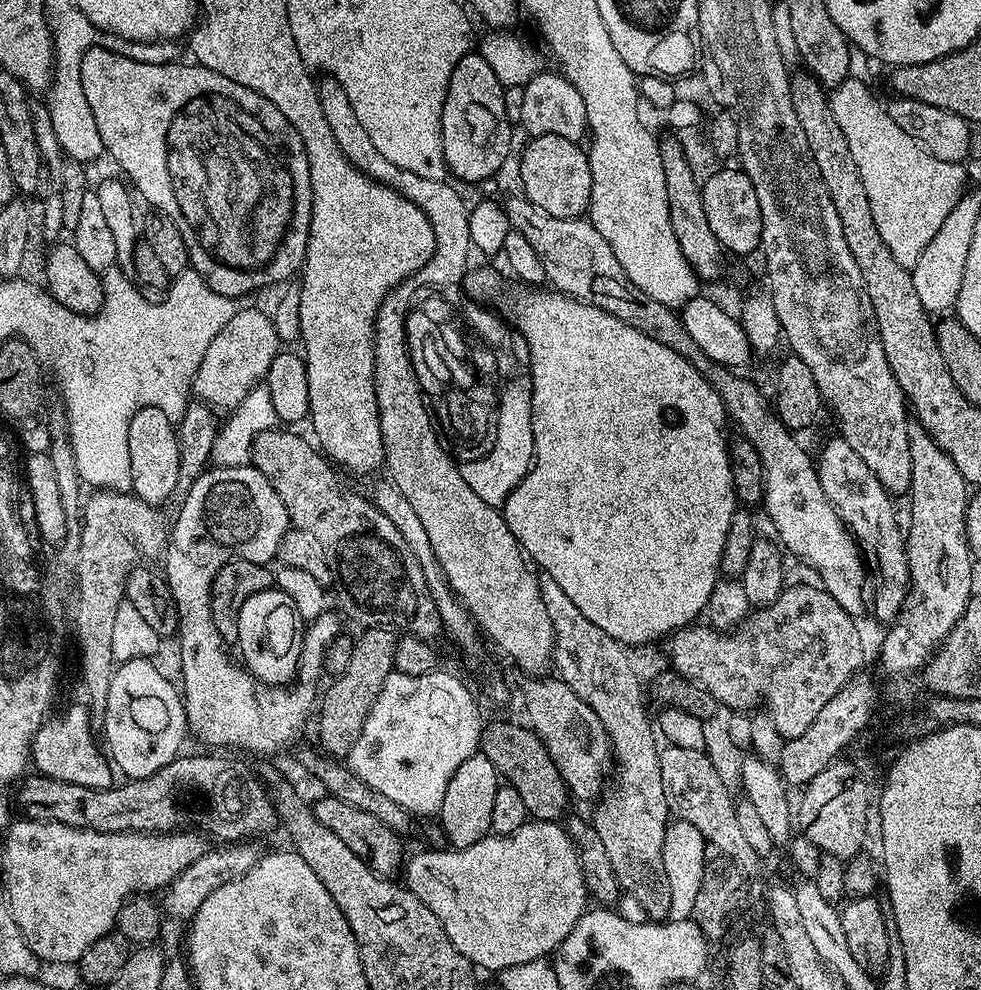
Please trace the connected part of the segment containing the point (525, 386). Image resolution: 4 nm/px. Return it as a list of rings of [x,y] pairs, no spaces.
[[[521,378],[515,380],[503,391],[503,401],[500,412],[500,438],[496,444],[496,460],[490,458],[482,464],[473,459],[472,466],[460,470],[466,474],[466,484],[472,484],[472,491],[482,502],[492,507],[503,507],[505,498],[520,484],[535,461],[536,435],[533,428],[533,380]]]

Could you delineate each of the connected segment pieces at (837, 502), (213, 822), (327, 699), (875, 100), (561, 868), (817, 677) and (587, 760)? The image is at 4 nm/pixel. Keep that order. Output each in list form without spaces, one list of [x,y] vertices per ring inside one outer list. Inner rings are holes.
[[[843,438],[835,439],[825,444],[824,449],[820,452],[820,460],[818,456],[820,485],[826,494],[826,498],[834,506],[838,518],[842,518],[842,522],[848,527],[848,531],[856,537],[856,543],[860,545],[861,553],[871,563],[872,560],[876,563],[876,572],[880,575],[880,589],[876,592],[876,601],[873,604],[871,601],[870,608],[876,611],[878,619],[892,622],[895,621],[896,615],[899,614],[908,594],[908,559],[904,549],[906,536],[901,525],[900,528],[896,525],[896,508],[892,505],[893,497],[884,489],[882,482],[878,482],[874,470],[870,470],[870,466],[866,466],[866,462],[862,462],[862,457],[854,450],[854,446],[850,446],[850,442],[846,442]]]
[[[181,754],[146,778],[117,783],[110,788],[78,786],[49,776],[28,774],[19,781],[14,800],[18,808],[20,803],[24,811],[21,813],[27,819],[53,820],[95,832],[159,834],[195,826],[205,837],[213,836],[216,842],[244,842],[255,832],[277,827],[276,806],[266,784],[242,761],[231,760],[228,757],[231,755],[208,755],[212,756]]]
[[[368,626],[354,640],[354,654],[350,654],[350,663],[340,676],[331,681],[328,689],[323,689],[322,699],[318,704],[320,712],[320,744],[327,755],[333,758],[347,757],[348,752],[358,742],[358,734],[362,734],[362,726],[366,726],[366,718],[378,702],[378,694],[382,694],[382,686],[386,678],[396,667],[397,633],[388,626]]]
[[[849,75],[847,80],[831,89],[834,118],[838,118],[838,126],[842,126],[842,134],[846,134],[850,142],[850,154],[854,154],[866,198],[870,198],[870,214],[874,214],[874,226],[878,226],[882,242],[886,242],[890,254],[894,254],[894,258],[903,268],[911,270],[965,191],[965,165],[940,160],[925,152],[914,138],[910,138],[910,134],[902,130],[902,126],[898,126],[898,122],[894,122],[887,107],[883,103],[880,105],[879,98],[866,85],[868,84],[863,79]]]
[[[532,820],[514,834],[489,834],[465,848],[430,851],[434,852],[416,852],[407,857],[402,868],[403,883],[419,900],[426,902],[426,906],[430,906],[434,918],[442,922],[446,938],[454,942],[454,950],[477,969],[489,968],[493,974],[555,953],[562,938],[574,930],[578,918],[584,915],[584,903],[590,900],[576,847],[567,831],[551,820]]]
[[[789,583],[774,602],[749,611],[744,621],[727,634],[717,632],[711,626],[689,626],[671,633],[667,641],[671,671],[706,689],[717,705],[724,707],[725,704],[728,710],[751,710],[764,700],[767,715],[771,716],[774,726],[778,726],[778,734],[782,734],[785,740],[806,734],[822,706],[826,706],[826,702],[830,702],[830,698],[834,698],[834,694],[861,671],[860,663],[864,660],[864,644],[856,629],[857,621],[834,602],[829,592],[813,584]]]
[[[528,678],[524,684],[524,712],[528,715],[527,727],[538,734],[546,746],[558,774],[566,782],[569,793],[580,800],[595,801],[605,787],[604,775],[609,775],[614,764],[612,743],[602,718],[590,710],[574,690],[559,678]]]

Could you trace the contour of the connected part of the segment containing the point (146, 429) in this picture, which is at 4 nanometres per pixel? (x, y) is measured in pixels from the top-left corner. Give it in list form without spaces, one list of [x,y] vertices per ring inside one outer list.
[[[139,408],[128,420],[132,492],[142,502],[164,506],[180,488],[180,437],[178,428],[160,408]]]

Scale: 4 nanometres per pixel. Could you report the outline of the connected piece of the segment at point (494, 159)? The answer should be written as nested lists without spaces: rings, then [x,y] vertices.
[[[467,52],[454,66],[441,116],[441,137],[449,173],[468,184],[490,179],[503,166],[512,148],[514,132],[506,118],[505,85],[494,74],[491,59],[477,52]]]

